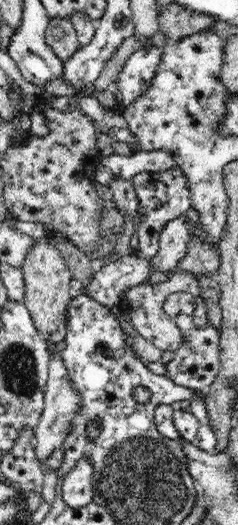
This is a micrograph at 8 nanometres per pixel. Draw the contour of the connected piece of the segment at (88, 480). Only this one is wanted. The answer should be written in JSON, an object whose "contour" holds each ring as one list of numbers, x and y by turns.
{"contour":[[83,460,74,470,64,476,62,486,63,500,71,507,85,507,93,497,92,462]]}

